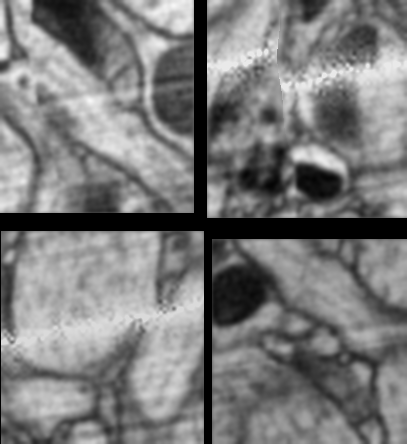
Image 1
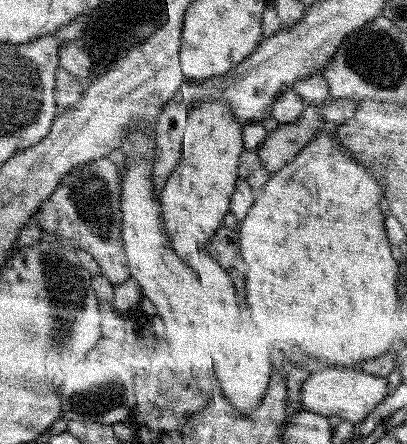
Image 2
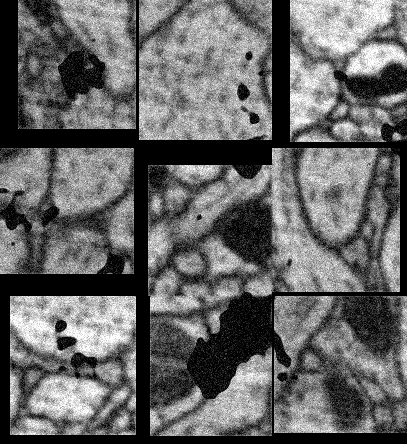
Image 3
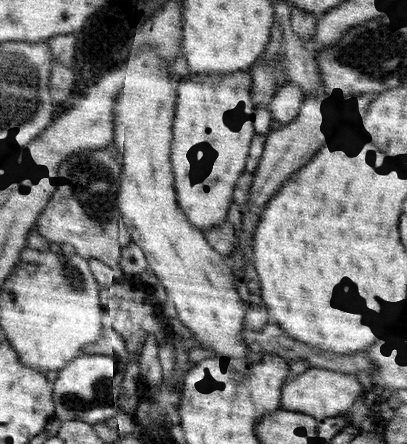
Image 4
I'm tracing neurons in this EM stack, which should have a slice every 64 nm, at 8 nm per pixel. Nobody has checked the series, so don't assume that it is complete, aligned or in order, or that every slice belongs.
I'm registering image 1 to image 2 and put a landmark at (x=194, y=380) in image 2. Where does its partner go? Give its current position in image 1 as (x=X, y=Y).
(x=216, y=125)

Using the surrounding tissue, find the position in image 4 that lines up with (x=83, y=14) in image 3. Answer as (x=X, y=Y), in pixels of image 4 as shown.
(x=201, y=314)

